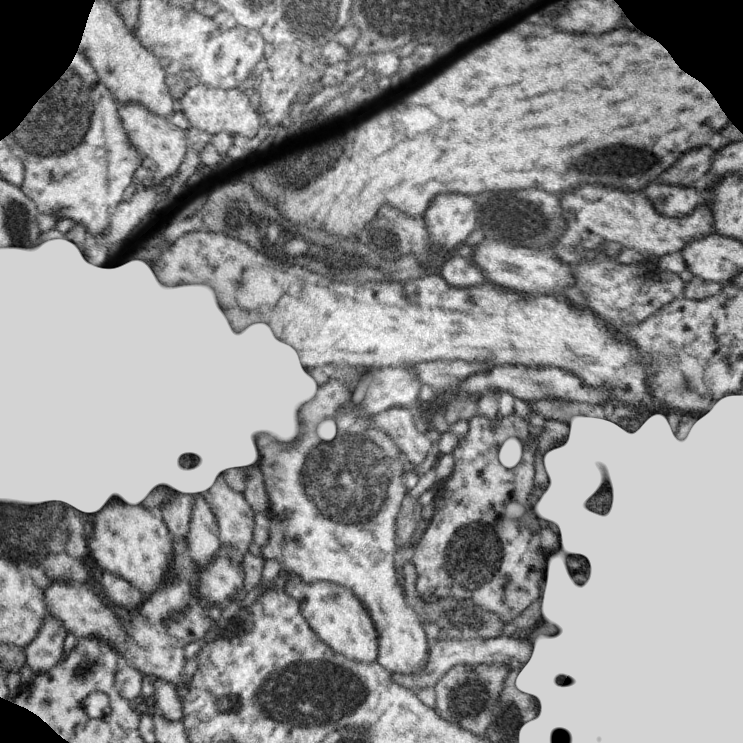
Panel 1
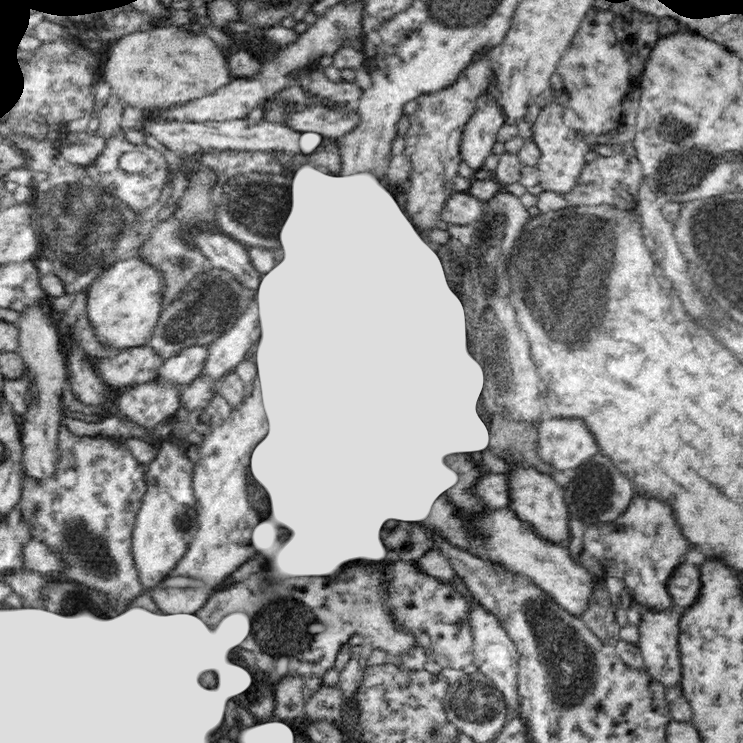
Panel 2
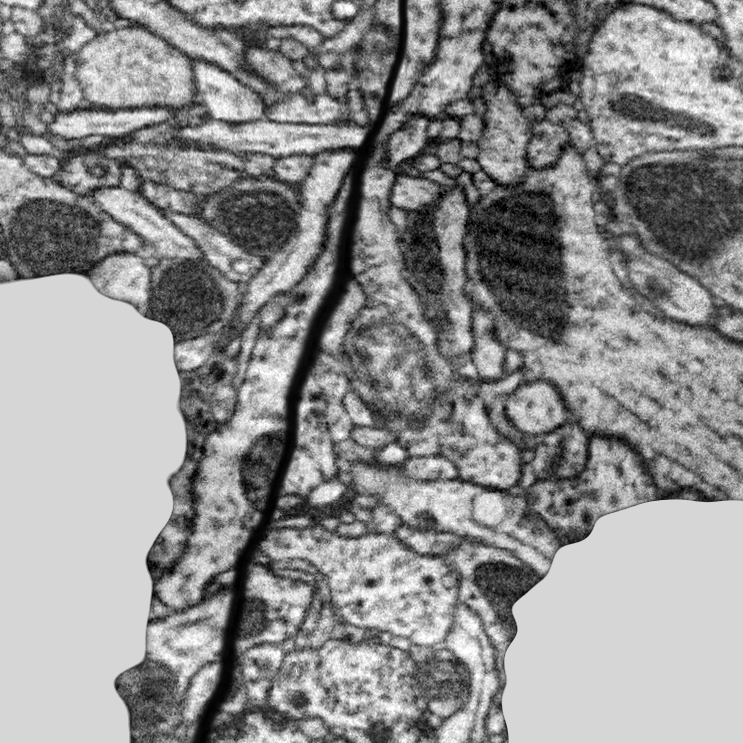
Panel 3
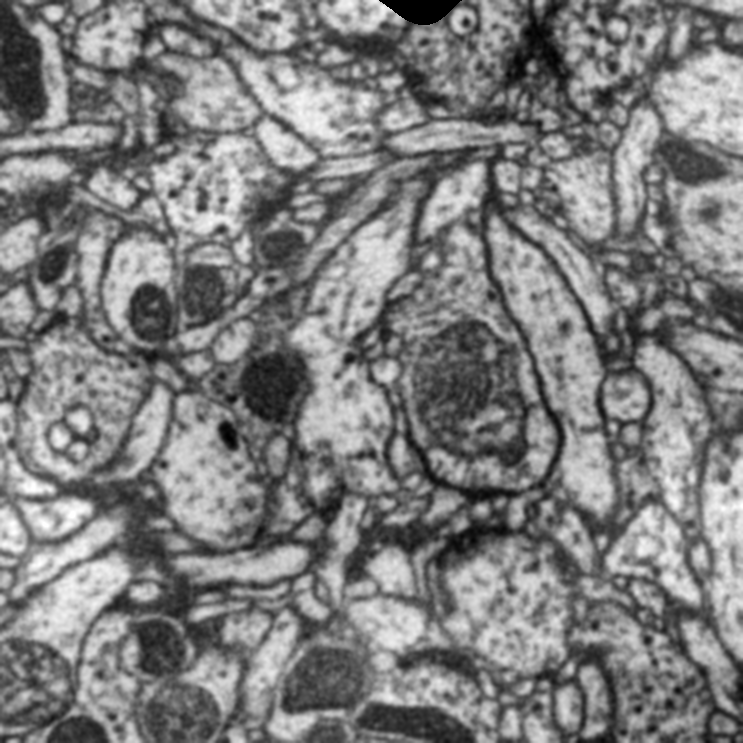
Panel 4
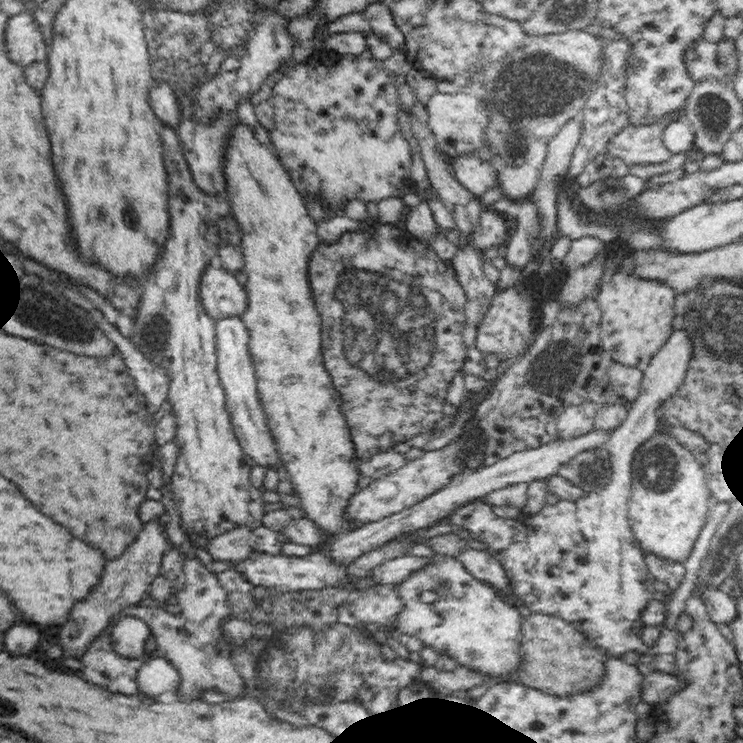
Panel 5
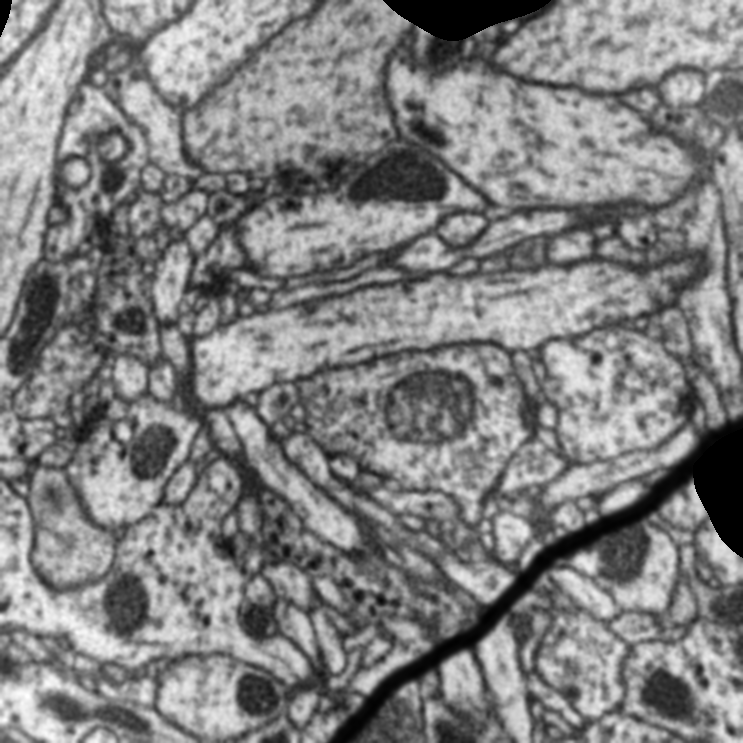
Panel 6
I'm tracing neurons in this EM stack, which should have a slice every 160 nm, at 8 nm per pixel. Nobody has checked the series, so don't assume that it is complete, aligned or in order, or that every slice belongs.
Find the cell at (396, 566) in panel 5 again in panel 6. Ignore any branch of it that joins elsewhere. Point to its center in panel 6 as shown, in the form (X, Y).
(163, 384)

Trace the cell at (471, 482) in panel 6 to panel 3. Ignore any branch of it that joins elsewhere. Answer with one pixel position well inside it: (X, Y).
(420, 395)

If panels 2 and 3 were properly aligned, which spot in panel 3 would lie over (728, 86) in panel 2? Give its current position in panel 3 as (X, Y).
(675, 49)

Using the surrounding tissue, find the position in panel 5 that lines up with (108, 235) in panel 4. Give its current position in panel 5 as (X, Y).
(691, 535)

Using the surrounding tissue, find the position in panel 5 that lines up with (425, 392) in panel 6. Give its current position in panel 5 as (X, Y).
(378, 332)

